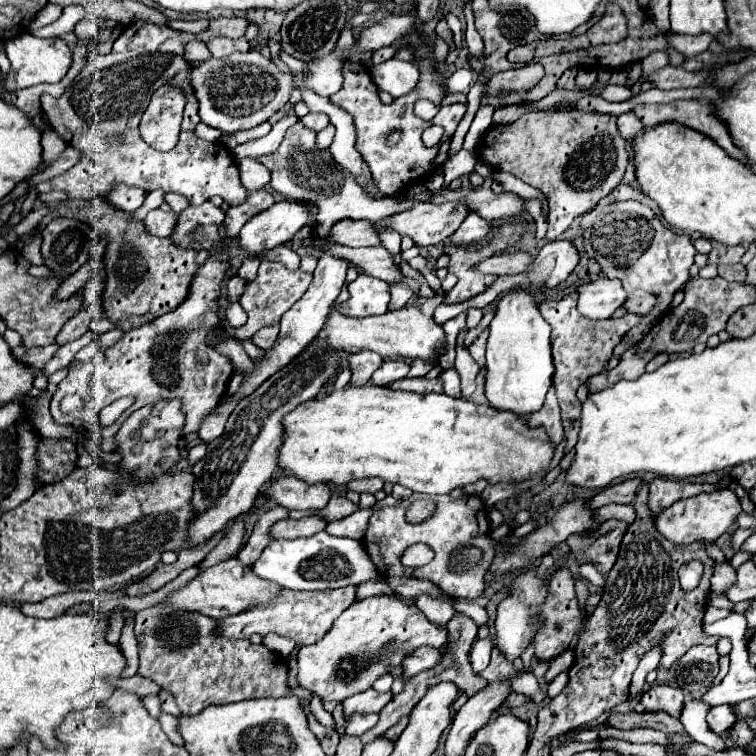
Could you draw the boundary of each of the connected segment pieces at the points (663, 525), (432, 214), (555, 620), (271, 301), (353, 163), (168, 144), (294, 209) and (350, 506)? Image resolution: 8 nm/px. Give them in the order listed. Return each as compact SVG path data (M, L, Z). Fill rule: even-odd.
M713 491L713 493L699 493L697 497L679 499L671 507L657 513L657 529L663 537L669 541L683 545L683 543L695 543L701 539L715 541L717 537L729 533L735 527L735 517L741 513L739 499L733 491Z
M421 203L413 207L413 211L397 213L393 217L381 219L373 225L377 233L389 229L403 237L413 239L419 247L437 245L449 239L465 219L469 209L463 203L443 203L443 205L431 205Z
M567 569L555 571L555 575L551 577L551 583L549 583L549 589L547 589L547 597L537 607L537 611L541 615L543 625L539 627L537 637L535 637L535 657L551 661L557 655L561 655L565 649L569 649L571 641L575 639L575 633L581 631L581 623L583 623L583 615L581 615L577 595L575 595L575 581Z
M261 261L261 267L259 267L259 275L253 283L249 283L245 287L245 293L241 297L241 307L245 309L247 313L247 323L239 329L235 329L235 337L239 341L245 341L249 339L253 333L257 333L261 327L267 327L267 325L277 325L283 317L283 313L287 309L291 309L291 305L295 301L299 301L299 297L307 291L311 283L311 275L303 273L303 271L289 271L283 263L279 261Z
M303 91L303 99L311 111L319 111L319 113L329 115L329 121L337 129L329 151L333 153L337 163L341 163L341 167L345 167L347 171L351 171L353 175L359 177L361 167L363 167L363 159L361 159L361 153L355 149L357 133L355 133L353 117L345 109L341 109L339 105L331 103L331 99L323 99L319 95L313 95L311 91Z
M173 85L161 87L161 91L153 95L141 119L139 131L143 141L147 141L154 149L162 152L173 149L181 130L183 107L185 97L181 89Z
M279 201L245 223L239 231L239 249L243 249L249 257L259 257L265 249L273 249L289 241L307 223L307 217L309 207Z
M331 497L329 503L319 509L315 515L325 515L325 519L329 521L335 521L335 519L343 519L343 517L349 517L351 513L355 513L359 509L359 505L351 503L347 497Z

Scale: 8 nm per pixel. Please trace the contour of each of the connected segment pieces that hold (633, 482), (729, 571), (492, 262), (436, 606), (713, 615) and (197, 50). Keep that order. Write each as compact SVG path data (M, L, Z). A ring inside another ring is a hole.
M629 479L629 481L617 483L617 485L605 487L605 491L599 491L589 501L589 505L599 509L599 507L609 505L609 503L633 503L633 499L635 499L641 485L643 485L643 479Z
M729 561L713 565L713 577L711 577L713 591L725 593L733 581L735 581L735 569L729 565Z
M523 251L501 253L501 255L485 259L483 263L477 265L477 269L483 273L495 273L495 275L517 275L517 273L527 271L533 259L535 259L533 255L523 253Z
M419 595L415 601L417 601L417 607L423 611L423 615L437 627L445 627L449 623L449 619L455 615L453 607L449 605L449 601L445 597L433 599L429 595Z
M707 605L705 613L703 613L703 625L709 625L709 623L715 623L715 621L719 621L719 619L727 617L729 613L731 613L729 609L715 609L715 607Z
M189 41L189 45L185 47L185 57L197 57L197 61L205 61L209 59L209 49L205 47L203 41Z

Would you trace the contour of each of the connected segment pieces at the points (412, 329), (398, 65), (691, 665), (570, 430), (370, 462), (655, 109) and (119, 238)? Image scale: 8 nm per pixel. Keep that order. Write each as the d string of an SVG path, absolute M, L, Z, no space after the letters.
M335 303L327 315L325 327L319 331L317 339L329 339L329 345L335 351L345 353L357 353L361 349L371 349L379 353L381 357L387 355L401 355L411 359L437 359L435 343L445 341L445 331L441 325L433 321L433 317L427 317L421 313L419 305L405 305L399 311L389 311L383 315L367 315L367 317L351 317L339 311L339 305Z
M389 59L385 63L373 65L371 75L373 75L373 81L377 83L377 87L391 93L393 97L401 97L401 95L413 91L419 81L417 65L399 61L399 59Z
M697 645L689 649L673 665L675 683L695 699L705 695L717 673L719 673L719 653L715 647L707 645Z
M561 299L561 301L549 301L541 305L541 315L543 319L551 325L551 345L553 345L553 359L555 359L555 375L553 375L553 387L557 391L559 407L561 407L561 423L565 429L567 445L565 445L565 457L559 463L561 473L567 471L571 465L571 451L577 443L577 415L579 415L579 399L577 399L577 389L593 375L599 375L605 371L613 349L621 339L629 333L631 327L639 323L639 315L627 313L619 319L605 319L605 321L591 321L585 319L577 311L577 303L573 299Z
M371 383L361 387L349 385L331 395L299 403L281 419L281 425L285 433L277 465L305 483L347 485L353 479L379 477L385 483L399 483L417 493L439 495L479 479L487 479L491 485L525 481L529 475L545 471L553 457L553 443L545 439L545 431L529 431L513 413L493 411L489 405L475 405L473 401L453 399L445 393L417 395Z
M673 101L667 105L637 105L633 113L643 121L645 129L657 127L661 123L679 123L685 127L691 127L709 139L713 139L719 147L723 147L731 157L749 163L745 155L733 145L729 139L727 127L713 115L711 103L701 103L701 101Z
M95 197L89 201L59 201L37 229L43 230L55 217L67 217L87 223L107 243L103 309L105 317L121 331L131 331L135 327L141 327L143 323L149 323L177 309L185 301L185 293L189 291L189 279L193 279L193 271L197 271L197 267L209 257L209 251L181 249L169 237L161 239L149 235L143 221L131 219L125 211L113 207L105 197Z

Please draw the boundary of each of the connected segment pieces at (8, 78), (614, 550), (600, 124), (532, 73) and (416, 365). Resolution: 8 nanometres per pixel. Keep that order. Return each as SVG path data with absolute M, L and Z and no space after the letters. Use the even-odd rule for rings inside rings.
M23 33L17 39L11 39L5 43L5 53L7 53L7 59L11 61L11 71L3 77L1 85L7 93L33 87L39 83L57 83L63 79L63 75L67 73L73 61L71 47L61 39L49 39L49 41L51 45L33 45L33 35Z
M609 519L607 523L601 525L597 535L591 535L585 539L569 537L567 545L573 551L579 565L591 563L597 567L599 573L607 573L617 561L619 545L621 545L621 539L623 539L627 527L629 525L625 521Z
M531 111L513 125L493 125L475 147L477 159L495 171L509 171L549 197L549 231L545 241L555 241L573 219L585 215L607 197L623 179L627 143L619 135L617 117L583 111Z
M527 63L527 65L519 67L519 69L511 69L511 71L495 75L489 81L487 91L491 95L499 95L501 89L513 89L513 91L531 89L541 77L543 77L543 67L539 63Z
M415 360L412 362L410 372L407 377L424 377L431 369L438 366L439 363L437 361L433 362L424 362L423 360Z

